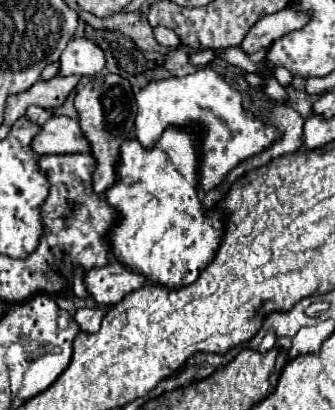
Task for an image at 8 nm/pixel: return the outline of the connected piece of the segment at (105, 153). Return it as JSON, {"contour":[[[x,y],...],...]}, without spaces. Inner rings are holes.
{"contour":[[[120,75],[96,77],[76,93],[74,107],[78,111],[80,129],[90,143],[90,153],[96,159],[92,173],[92,191],[102,193],[114,183],[114,157],[118,157],[120,145],[130,137],[130,131],[134,127],[134,93],[128,79]]]}

